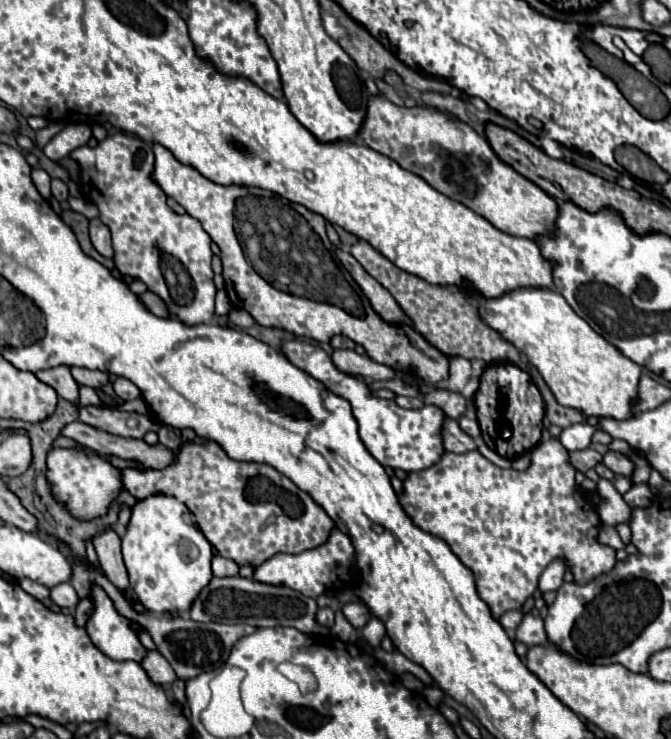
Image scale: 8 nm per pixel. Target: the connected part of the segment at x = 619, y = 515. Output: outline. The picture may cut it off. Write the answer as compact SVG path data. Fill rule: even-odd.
M600 478L598 480L598 494L602 496L602 502L598 506L598 514L602 518L602 524L616 526L616 524L628 524L632 518L632 508L622 500L618 490L610 480Z

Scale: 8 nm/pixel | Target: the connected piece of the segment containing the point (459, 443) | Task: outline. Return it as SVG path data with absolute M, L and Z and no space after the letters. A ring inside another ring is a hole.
M444 418L442 422L442 444L448 452L468 452L476 448L476 442L466 432L460 432L460 426L454 418Z

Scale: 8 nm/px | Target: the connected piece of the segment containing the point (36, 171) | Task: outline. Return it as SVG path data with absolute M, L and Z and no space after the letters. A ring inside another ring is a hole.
M33 168L31 172L31 178L38 188L38 192L46 198L46 200L50 200L51 194L51 177L49 174L40 168Z

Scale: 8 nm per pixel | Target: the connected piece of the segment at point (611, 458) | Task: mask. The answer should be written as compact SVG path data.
M608 452L606 456L604 456L604 464L614 472L614 474L622 474L622 476L632 476L634 474L634 464L632 464L632 460L630 458L626 458L624 454L620 454L620 452Z

